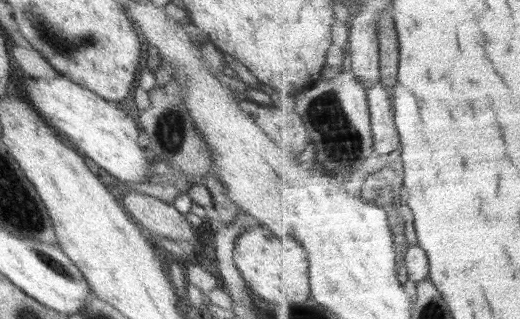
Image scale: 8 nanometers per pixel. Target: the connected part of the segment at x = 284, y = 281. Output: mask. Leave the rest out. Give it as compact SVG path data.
M255 225L247 233L240 233L232 249L235 268L249 289L261 297L261 301L273 303L299 303L311 297L309 287L309 259L300 241L293 237L277 237L261 225Z

